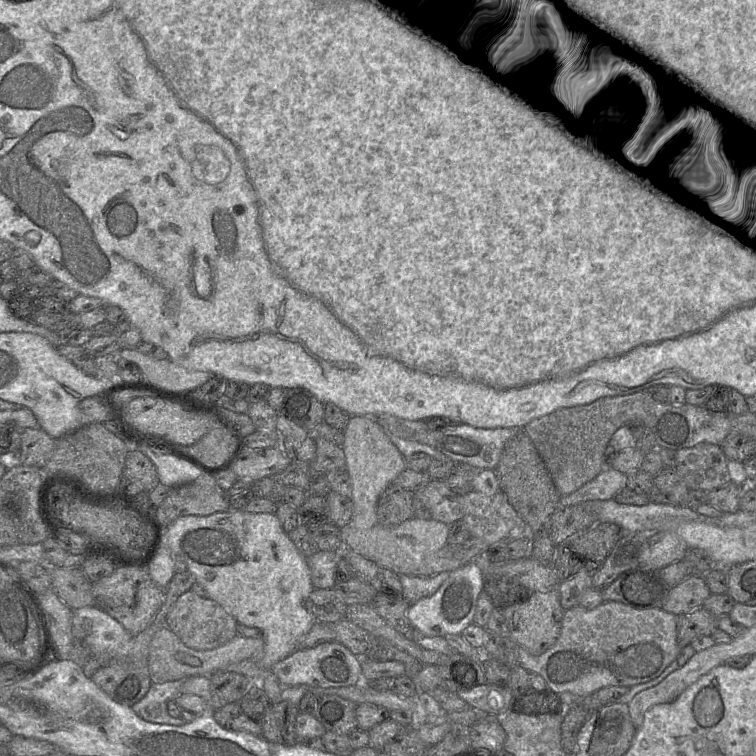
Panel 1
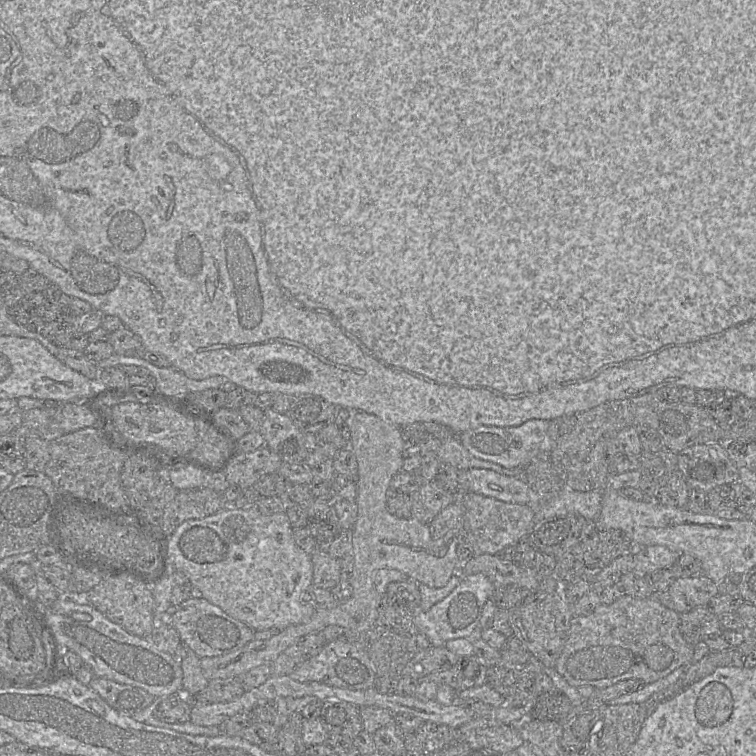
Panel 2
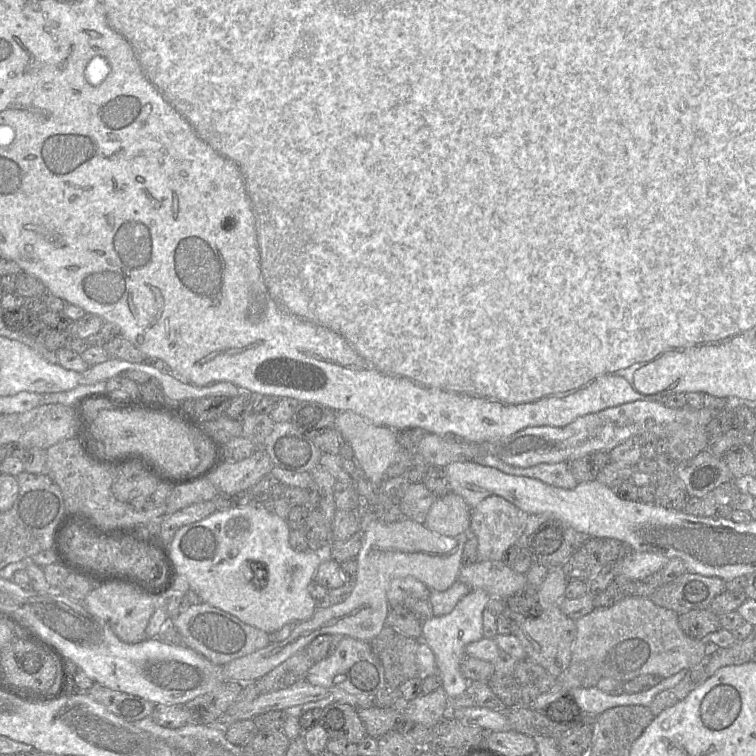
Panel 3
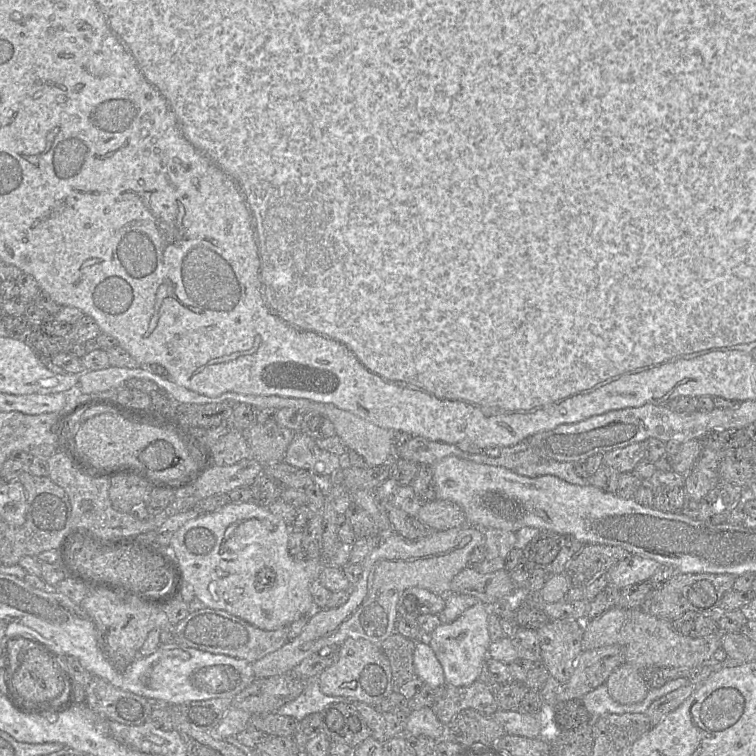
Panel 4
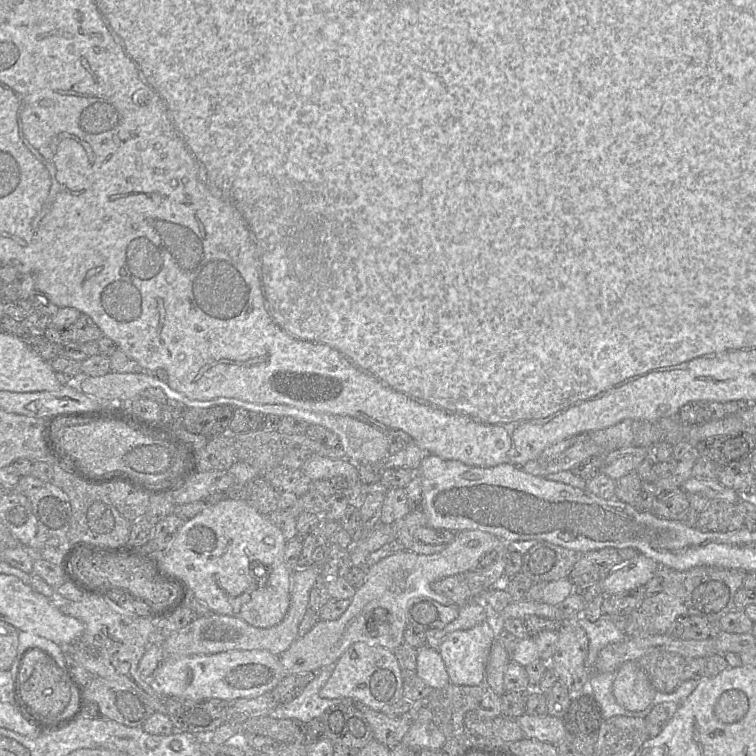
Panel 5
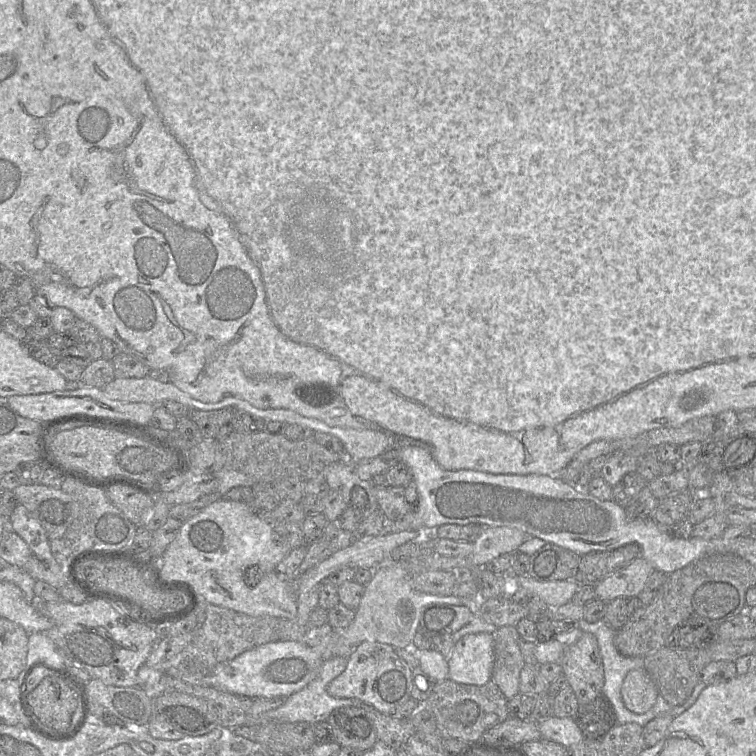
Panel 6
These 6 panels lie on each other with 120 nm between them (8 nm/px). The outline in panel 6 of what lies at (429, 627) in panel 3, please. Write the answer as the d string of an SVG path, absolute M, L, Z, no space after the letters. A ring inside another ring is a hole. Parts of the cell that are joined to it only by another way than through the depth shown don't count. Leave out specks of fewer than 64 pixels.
M490 633L460 638L447 658L449 678L460 684L484 685L491 680L494 641Z

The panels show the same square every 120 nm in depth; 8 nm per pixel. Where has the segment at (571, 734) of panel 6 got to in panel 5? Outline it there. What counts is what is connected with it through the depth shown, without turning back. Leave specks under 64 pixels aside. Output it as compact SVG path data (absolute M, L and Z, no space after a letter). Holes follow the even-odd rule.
M524 713L516 718L516 721L524 733L524 738L545 743L557 745L567 733L562 719L548 714L532 716Z

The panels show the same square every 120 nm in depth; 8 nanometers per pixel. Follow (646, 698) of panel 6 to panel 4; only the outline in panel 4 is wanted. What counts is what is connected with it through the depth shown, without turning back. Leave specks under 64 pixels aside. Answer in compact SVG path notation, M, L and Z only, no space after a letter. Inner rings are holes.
M623 663L606 680L609 695L618 703L636 704L649 692L646 677L636 667Z

